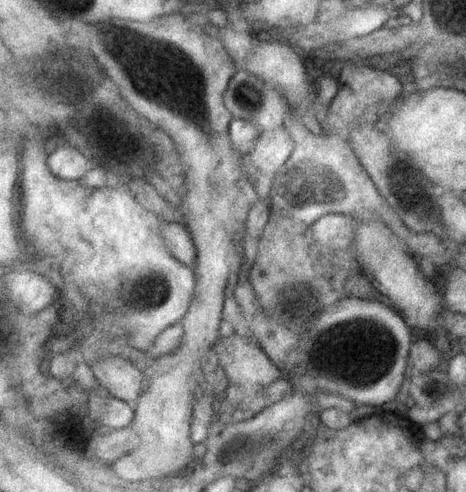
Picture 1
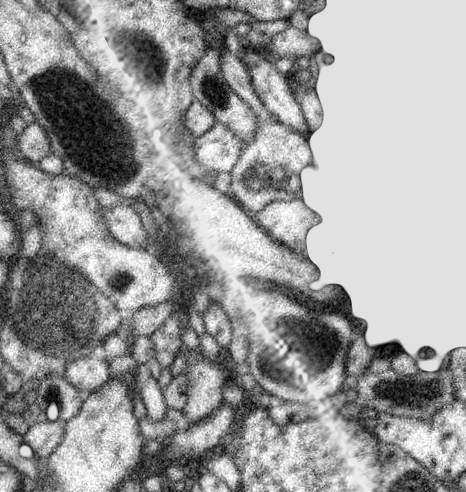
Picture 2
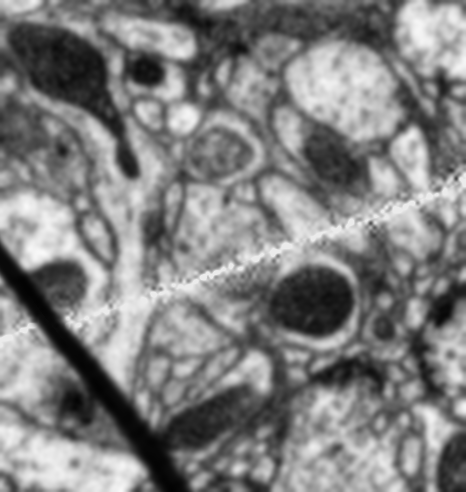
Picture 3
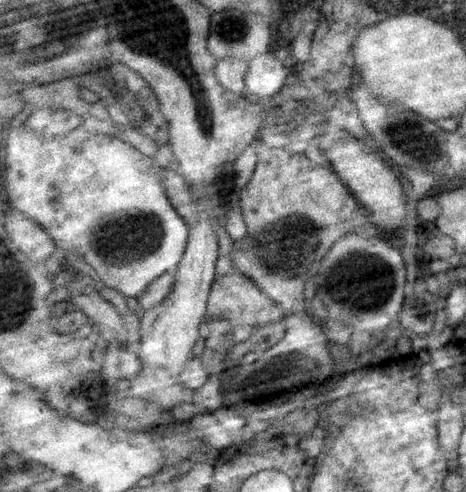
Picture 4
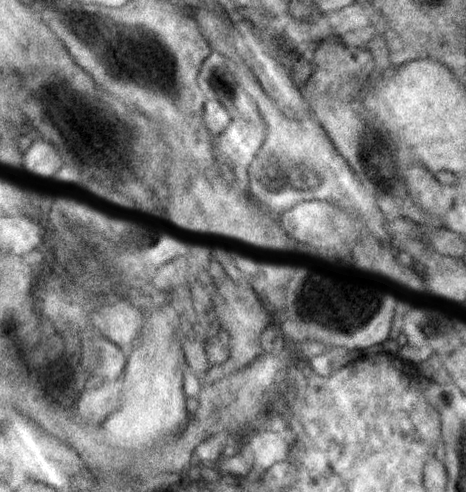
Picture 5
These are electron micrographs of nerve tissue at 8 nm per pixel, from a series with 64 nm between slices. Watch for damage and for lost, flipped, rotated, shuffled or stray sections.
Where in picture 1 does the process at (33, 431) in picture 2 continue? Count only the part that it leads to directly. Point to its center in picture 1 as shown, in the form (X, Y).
(110, 449)

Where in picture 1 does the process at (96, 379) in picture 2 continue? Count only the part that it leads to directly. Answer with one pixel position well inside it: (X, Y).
(123, 379)

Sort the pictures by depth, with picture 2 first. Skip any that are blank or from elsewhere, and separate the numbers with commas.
2, 5, 1, 3, 4

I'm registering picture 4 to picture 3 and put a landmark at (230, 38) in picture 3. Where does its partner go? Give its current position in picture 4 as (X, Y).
(311, 7)

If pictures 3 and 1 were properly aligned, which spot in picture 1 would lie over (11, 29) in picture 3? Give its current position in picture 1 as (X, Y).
(118, 33)

